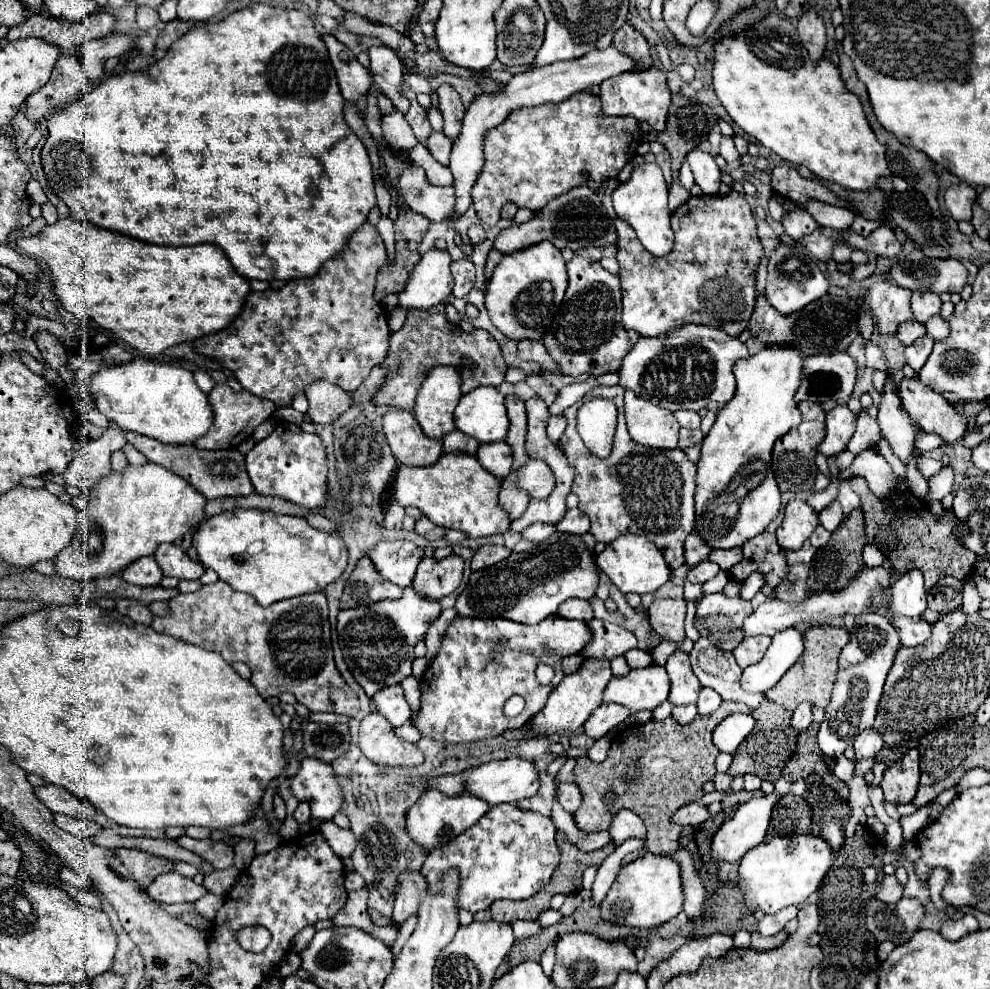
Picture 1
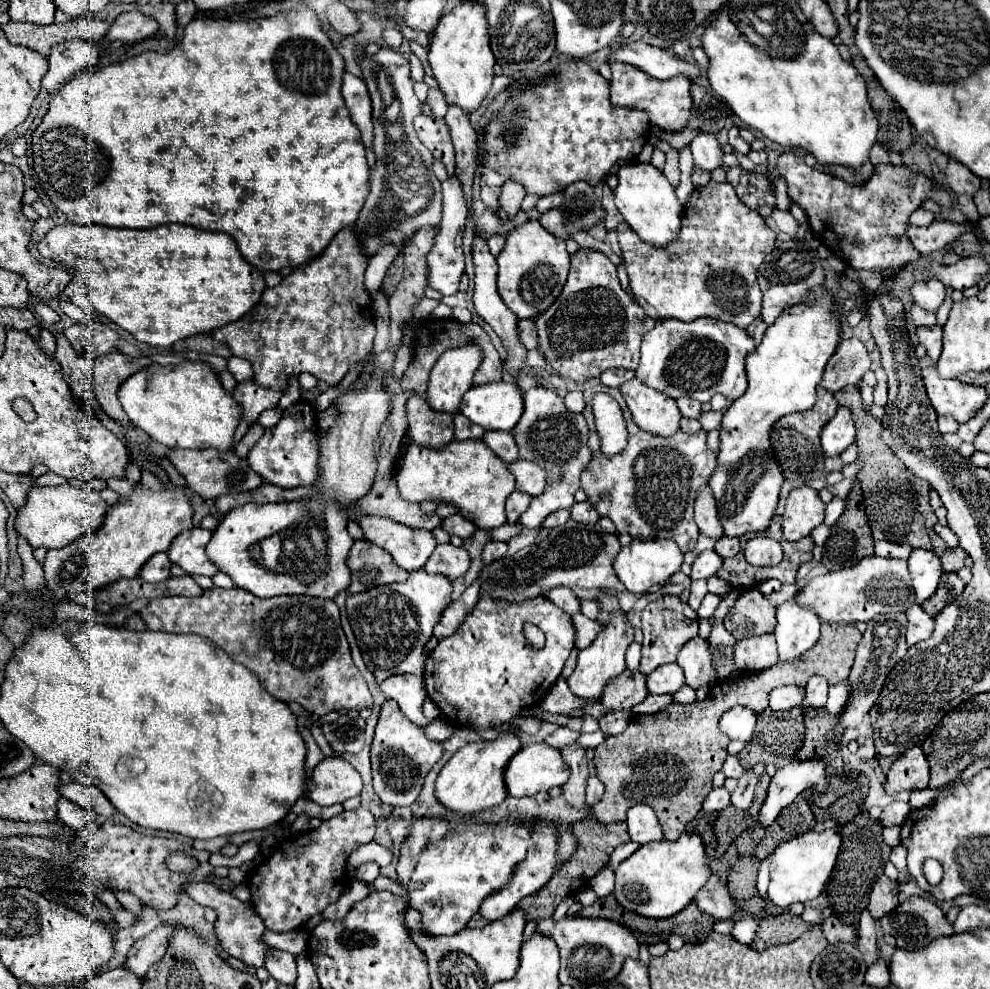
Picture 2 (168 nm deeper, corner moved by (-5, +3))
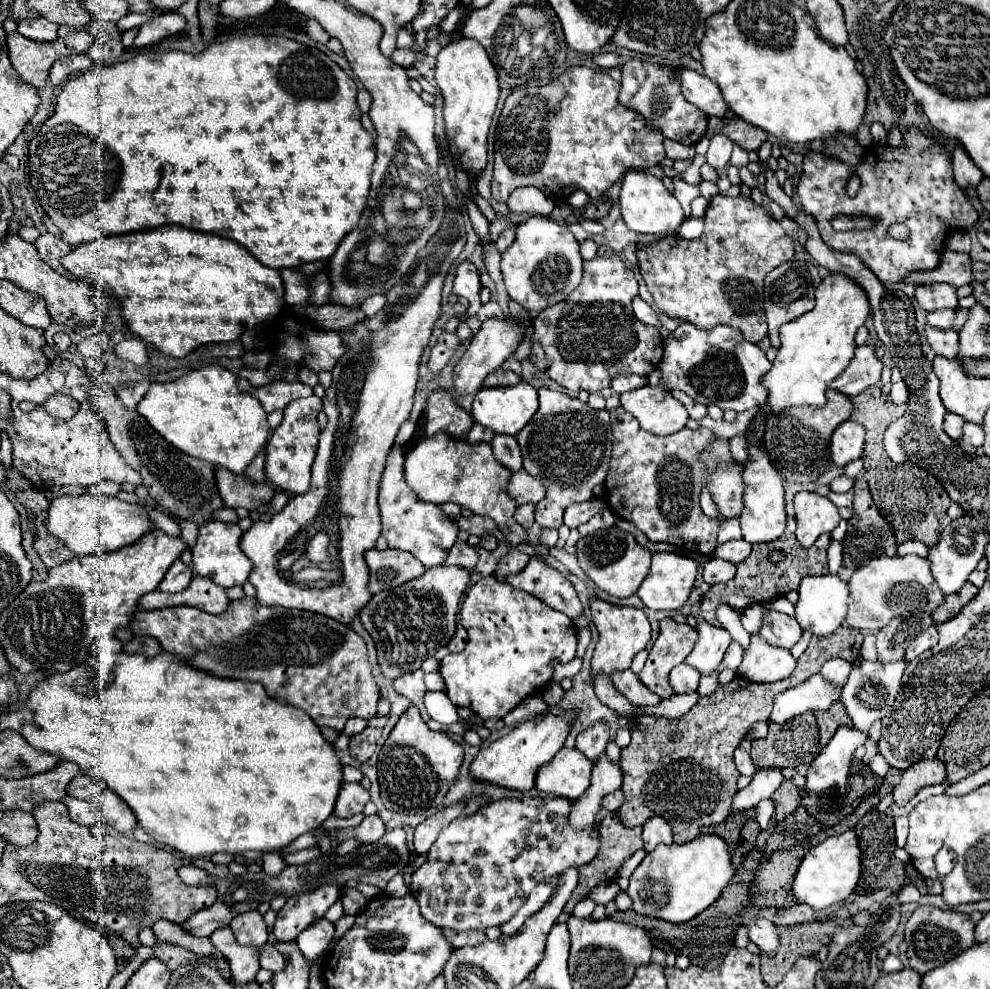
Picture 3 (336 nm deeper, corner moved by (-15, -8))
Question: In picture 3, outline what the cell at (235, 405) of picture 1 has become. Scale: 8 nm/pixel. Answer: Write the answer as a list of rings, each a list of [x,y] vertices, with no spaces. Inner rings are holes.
[[[283,379],[255,389],[255,397],[261,401],[267,413],[275,409],[285,409],[287,403],[309,395],[313,395],[313,389],[309,385],[303,385],[299,381],[283,381]]]

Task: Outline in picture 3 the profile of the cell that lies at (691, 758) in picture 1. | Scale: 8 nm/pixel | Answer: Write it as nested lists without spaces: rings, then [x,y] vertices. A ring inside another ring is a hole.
[[[841,625],[835,633],[831,633],[831,637],[811,637],[809,647],[797,659],[797,669],[793,671],[793,675],[789,679],[783,679],[777,683],[753,683],[753,681],[747,681],[745,677],[735,677],[729,683],[717,687],[715,693],[701,697],[697,701],[697,705],[691,707],[691,713],[687,713],[687,717],[679,717],[679,721],[667,721],[665,717],[639,717],[637,723],[641,725],[641,729],[633,729],[633,739],[621,751],[621,759],[619,759],[621,769],[625,773],[625,779],[623,779],[625,803],[617,813],[619,813],[619,819],[623,821],[623,825],[637,827],[637,825],[643,825],[645,819],[659,815],[665,821],[669,821],[669,825],[673,827],[673,839],[677,843],[687,843],[699,835],[699,829],[703,825],[723,823],[727,819],[727,815],[731,813],[731,803],[737,793],[737,779],[741,775],[735,769],[733,751],[739,745],[739,741],[747,735],[751,725],[755,721],[768,722],[775,695],[781,691],[787,691],[789,687],[799,685],[799,683],[807,681],[811,675],[819,673],[821,665],[825,661],[835,659],[835,657],[847,659],[851,663],[861,661],[861,653],[859,653],[861,643],[863,643],[863,635],[859,633],[859,639],[857,639],[857,629]],[[673,731],[681,733],[679,741],[669,739],[669,735]]]

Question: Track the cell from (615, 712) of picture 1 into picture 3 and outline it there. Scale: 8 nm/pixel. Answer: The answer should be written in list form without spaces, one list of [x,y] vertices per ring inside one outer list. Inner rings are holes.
[[[631,669],[613,673],[611,679],[613,679],[613,685],[619,689],[619,693],[623,693],[637,707],[641,707],[641,705],[657,705],[661,701],[661,697],[655,695],[653,691],[649,691]]]

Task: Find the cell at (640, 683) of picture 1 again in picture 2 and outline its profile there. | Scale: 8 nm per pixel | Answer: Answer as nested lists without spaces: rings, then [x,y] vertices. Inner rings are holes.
[[[663,664],[651,674],[647,674],[647,690],[649,694],[673,694],[685,684],[683,670],[673,664]]]

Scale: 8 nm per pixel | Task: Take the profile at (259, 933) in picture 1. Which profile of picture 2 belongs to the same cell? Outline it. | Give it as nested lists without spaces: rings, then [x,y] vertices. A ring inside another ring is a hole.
[[[191,882],[189,886],[185,886],[183,892],[187,896],[191,896],[197,904],[213,906],[217,910],[219,918],[217,918],[217,924],[215,924],[215,932],[217,932],[223,948],[229,952],[229,956],[239,958],[241,962],[255,966],[256,969],[265,964],[265,954],[271,950],[271,946],[267,946],[263,942],[263,934],[265,934],[267,928],[261,922],[261,918],[257,916],[257,912],[251,908],[249,902],[241,902],[241,900],[233,898],[229,892],[217,888],[213,882]]]

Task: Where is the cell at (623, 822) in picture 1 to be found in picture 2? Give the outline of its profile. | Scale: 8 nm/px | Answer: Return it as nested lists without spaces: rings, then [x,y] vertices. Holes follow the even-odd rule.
[[[637,804],[627,812],[627,826],[631,840],[637,844],[663,840],[663,832],[655,812],[645,804]]]

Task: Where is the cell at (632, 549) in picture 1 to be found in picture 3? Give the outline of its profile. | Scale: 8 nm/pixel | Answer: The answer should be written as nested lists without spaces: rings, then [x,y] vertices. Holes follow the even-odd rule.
[[[653,553],[651,571],[643,579],[637,595],[641,597],[641,601],[649,609],[661,609],[661,611],[677,611],[677,609],[681,609],[687,603],[689,595],[691,595],[695,575],[697,575],[697,567],[709,561],[710,558],[711,556],[701,555],[701,562],[699,563],[699,561],[695,561],[691,557],[677,555],[677,553]]]

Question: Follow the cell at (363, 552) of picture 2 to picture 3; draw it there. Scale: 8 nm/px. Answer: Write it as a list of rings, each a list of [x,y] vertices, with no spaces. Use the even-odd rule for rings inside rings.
[[[371,549],[365,553],[365,561],[371,571],[369,591],[375,595],[379,591],[403,585],[425,573],[425,567],[411,557],[411,553],[397,549]]]

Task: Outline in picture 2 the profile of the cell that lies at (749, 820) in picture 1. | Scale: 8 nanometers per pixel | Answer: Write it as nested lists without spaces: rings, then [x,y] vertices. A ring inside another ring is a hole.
[[[791,762],[785,768],[777,770],[771,778],[771,786],[767,790],[767,798],[759,810],[759,816],[753,820],[761,828],[771,826],[771,822],[779,816],[783,806],[789,806],[801,792],[813,788],[816,792],[825,792],[829,784],[825,764],[811,762]]]

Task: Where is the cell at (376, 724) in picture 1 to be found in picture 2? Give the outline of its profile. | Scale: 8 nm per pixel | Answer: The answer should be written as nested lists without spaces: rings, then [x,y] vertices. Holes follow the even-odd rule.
[[[385,700],[381,704],[381,710],[379,710],[379,722],[375,726],[375,736],[373,736],[373,744],[371,744],[371,768],[373,768],[373,786],[375,786],[375,792],[377,796],[389,804],[389,806],[411,806],[415,802],[415,798],[419,796],[419,790],[421,790],[421,782],[419,782],[419,776],[423,774],[423,780],[425,780],[425,774],[433,768],[433,764],[441,758],[443,754],[443,746],[439,742],[433,742],[429,740],[423,730],[415,724],[411,724],[399,710],[397,702],[393,700]]]

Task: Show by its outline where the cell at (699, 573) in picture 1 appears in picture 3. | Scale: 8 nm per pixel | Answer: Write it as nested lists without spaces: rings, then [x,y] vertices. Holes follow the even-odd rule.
[[[709,559],[705,565],[703,565],[703,581],[709,583],[709,585],[715,585],[715,583],[727,583],[735,577],[735,565],[729,563],[729,561],[723,561],[723,559]]]

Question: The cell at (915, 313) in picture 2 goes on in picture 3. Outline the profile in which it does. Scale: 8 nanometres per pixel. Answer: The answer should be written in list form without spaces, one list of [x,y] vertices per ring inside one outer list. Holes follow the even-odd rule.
[[[939,309],[939,311],[931,311],[927,315],[927,323],[933,327],[939,327],[939,329],[951,329],[953,317],[955,317],[955,309]]]

